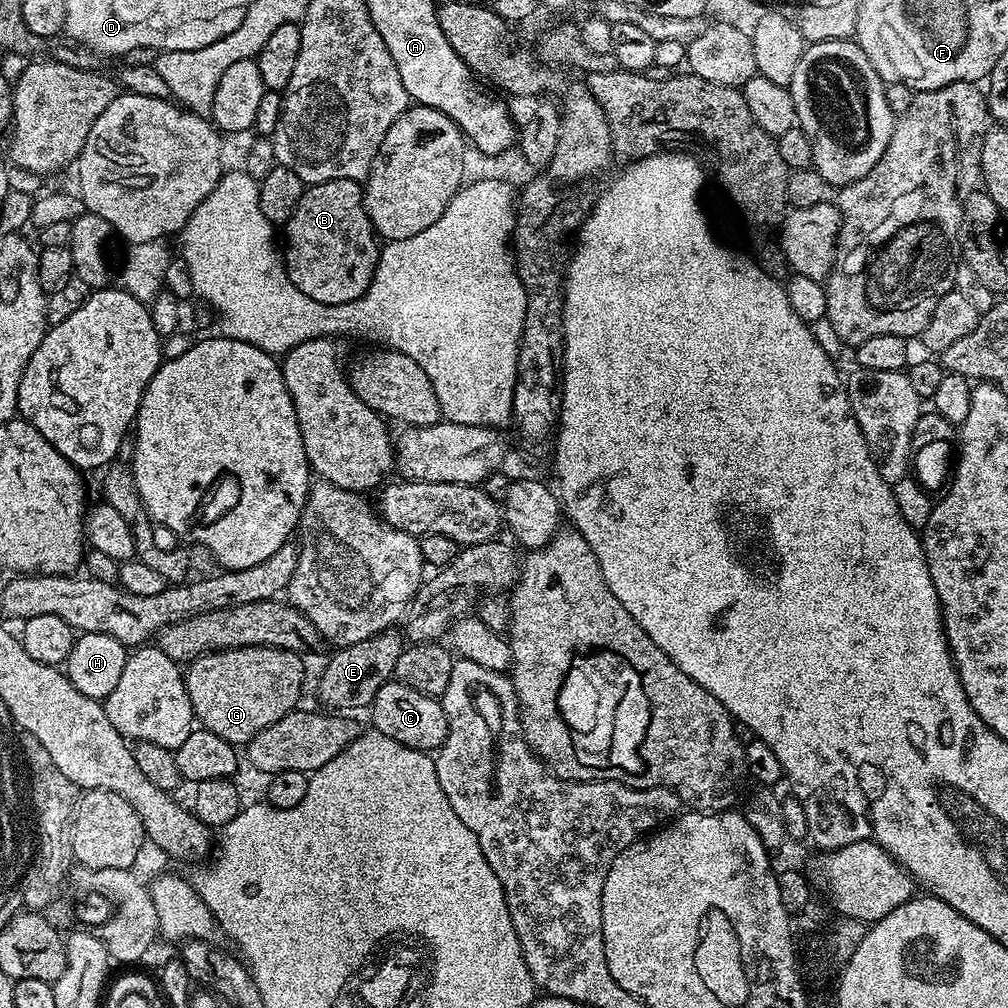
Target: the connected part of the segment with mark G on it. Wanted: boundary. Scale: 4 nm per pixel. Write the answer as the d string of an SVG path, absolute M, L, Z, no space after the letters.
M250 647L207 652L187 665L184 685L192 715L199 727L226 738L233 746L247 746L266 726L297 707L304 688L304 660L299 652Z

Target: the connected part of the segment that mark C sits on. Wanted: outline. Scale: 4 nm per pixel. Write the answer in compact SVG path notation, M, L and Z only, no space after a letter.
M392 678L381 686L371 702L370 712L371 727L386 734L386 738L394 738L394 742L402 742L402 746L410 746L419 752L432 754L446 742L448 723L443 703L437 697L427 696L406 686L401 680Z

